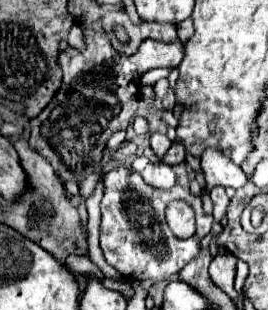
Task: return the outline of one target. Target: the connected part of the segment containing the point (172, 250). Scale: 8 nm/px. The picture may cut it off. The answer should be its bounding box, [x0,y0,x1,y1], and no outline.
[100,168,212,282]

